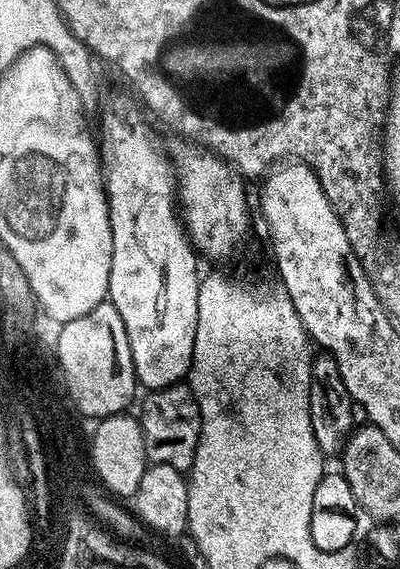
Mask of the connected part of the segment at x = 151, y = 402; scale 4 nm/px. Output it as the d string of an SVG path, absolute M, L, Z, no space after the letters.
M181 382L149 391L145 396L148 397L138 411L145 457L153 464L174 466L174 470L187 473L194 462L194 454L200 448L200 411L192 389Z

